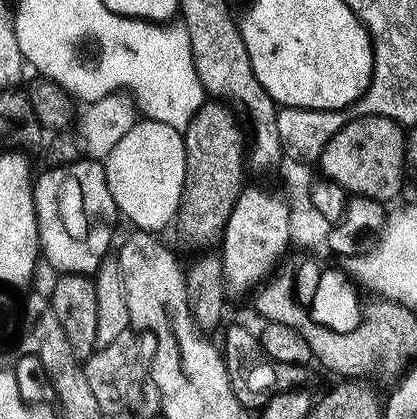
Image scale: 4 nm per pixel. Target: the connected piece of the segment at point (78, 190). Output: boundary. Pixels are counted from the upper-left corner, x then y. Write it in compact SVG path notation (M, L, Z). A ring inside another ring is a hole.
M81 157L74 163L52 165L47 169L49 171L44 171L41 175L39 172L35 176L32 188L43 262L48 262L56 273L91 276L92 271L98 270L100 262L107 257L108 250L111 247L113 250L112 234L116 231L116 219L118 220L118 210L107 184L104 163Z

